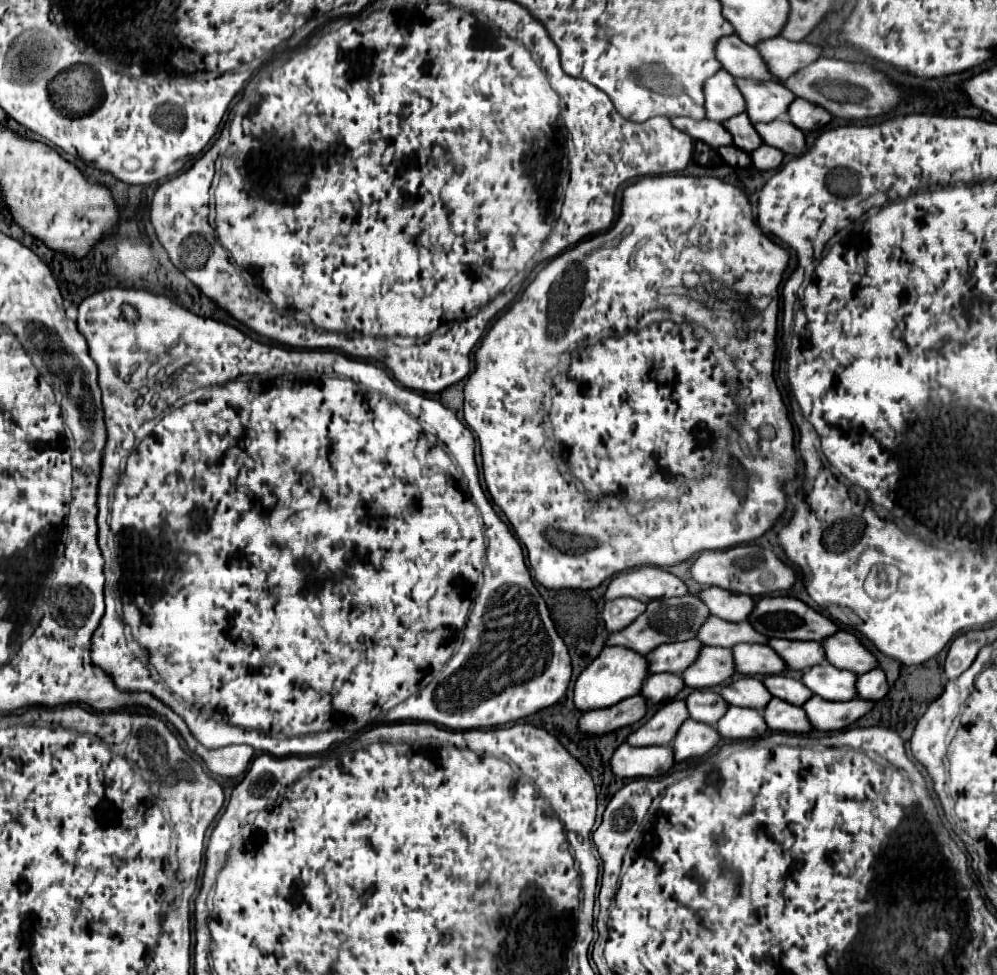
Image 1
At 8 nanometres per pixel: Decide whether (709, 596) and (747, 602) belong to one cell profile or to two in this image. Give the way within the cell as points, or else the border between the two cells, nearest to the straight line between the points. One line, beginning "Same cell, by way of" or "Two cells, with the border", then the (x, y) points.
Same cell, by way of (728, 603)

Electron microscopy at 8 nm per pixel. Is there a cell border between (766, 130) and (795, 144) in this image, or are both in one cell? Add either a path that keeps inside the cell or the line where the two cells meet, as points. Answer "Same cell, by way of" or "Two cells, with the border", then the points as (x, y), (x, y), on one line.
Same cell, by way of (781, 134)

